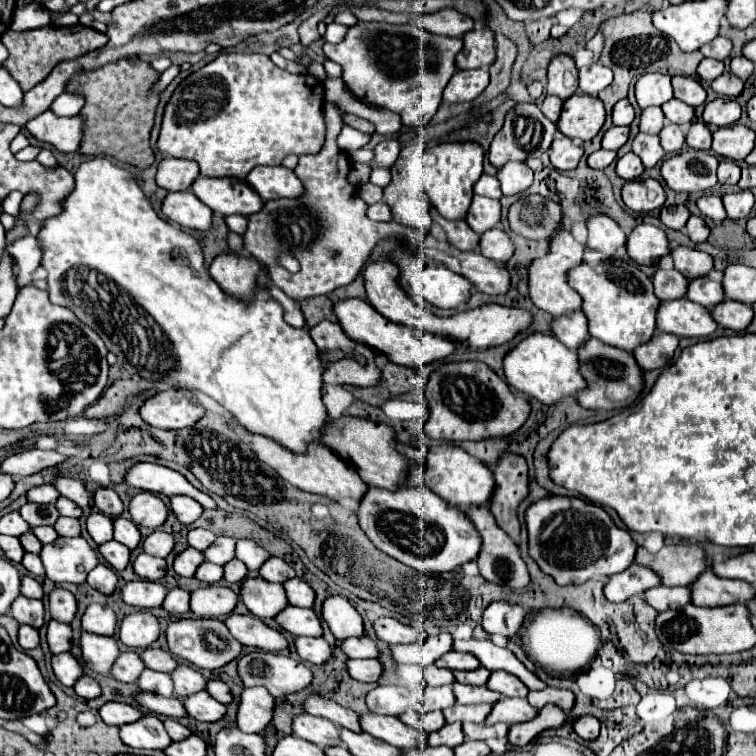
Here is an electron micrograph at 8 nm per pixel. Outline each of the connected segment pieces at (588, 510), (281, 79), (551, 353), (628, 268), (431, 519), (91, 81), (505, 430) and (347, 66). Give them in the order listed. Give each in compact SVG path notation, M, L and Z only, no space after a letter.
M546 497L526 511L530 555L540 569L556 579L558 585L586 583L592 577L610 577L622 573L634 563L638 545L626 529L618 529L610 515L590 501L578 497Z
M222 53L218 55L212 63L208 63L206 67L202 67L200 71L192 73L190 77L186 77L178 89L174 91L170 103L166 105L164 111L164 121L162 121L162 131L160 131L160 139L158 139L158 149L164 155L170 157L180 157L180 159L192 159L200 165L200 173L206 177L236 177L236 179L246 179L246 175L250 173L250 169L258 167L258 165L280 165L282 159L286 155L306 155L306 153L318 153L322 149L324 137L326 137L326 123L324 123L324 83L316 77L312 77L310 73L304 75L292 75L280 67L276 67L268 55L246 55L246 53Z
M532 333L504 357L504 373L514 389L536 397L544 405L556 405L564 397L574 397L588 385L578 367L578 353L564 347L556 337L542 333Z
M608 259L594 269L588 263L582 263L570 271L568 283L584 299L582 311L588 317L588 329L592 337L624 351L634 351L654 337L660 299L654 295L652 279L642 273L640 267L624 263L620 259Z
M370 487L358 509L358 523L368 535L368 539L384 553L396 561L424 573L448 573L462 567L468 561L478 559L480 553L480 533L466 513L458 507L448 505L444 499L434 495L428 487L400 487L398 491L388 491L380 487Z
M118 59L100 69L78 71L66 83L66 93L76 93L84 97L84 107L80 109L82 117L82 155L108 155L122 163L146 169L154 163L154 151L150 147L150 131L154 127L156 107L160 95L152 93L154 83L160 79L160 73L150 67L150 63L134 59Z
M480 361L440 365L428 381L426 399L430 409L426 435L438 441L482 441L508 437L516 433L530 415L530 403L522 397L518 399L510 385Z
M360 21L348 29L342 43L324 43L324 55L342 65L342 79L352 95L362 103L398 113L406 127L422 127L432 121L442 101L442 91L456 73L454 57L460 49L462 39L432 35L414 23L396 27Z

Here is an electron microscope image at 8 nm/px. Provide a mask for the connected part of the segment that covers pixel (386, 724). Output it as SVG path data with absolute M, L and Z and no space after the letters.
M368 713L368 715L362 715L360 723L362 723L362 729L366 733L370 733L372 737L376 737L388 745L394 745L402 751L418 747L420 741L422 741L422 749L428 747L426 733L414 731L412 727L406 727L398 717Z

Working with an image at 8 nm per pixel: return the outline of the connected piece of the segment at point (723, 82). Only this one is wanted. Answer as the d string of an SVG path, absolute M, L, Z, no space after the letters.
M722 73L718 79L712 81L712 89L724 97L738 97L744 89L744 81L732 73Z

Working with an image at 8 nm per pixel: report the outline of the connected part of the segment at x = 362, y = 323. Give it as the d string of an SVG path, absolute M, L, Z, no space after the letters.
M344 299L344 301L336 301L334 305L334 313L344 329L344 333L354 339L356 343L368 345L376 351L380 351L382 355L388 357L388 361L398 363L402 367L412 367L412 369L420 369L428 363L434 361L442 361L446 357L450 357L452 353L456 353L460 347L464 347L462 343L456 343L452 339L434 335L430 331L424 329L414 329L414 327L406 327L406 325L398 325L388 321L386 317L382 317L368 301L362 299Z

